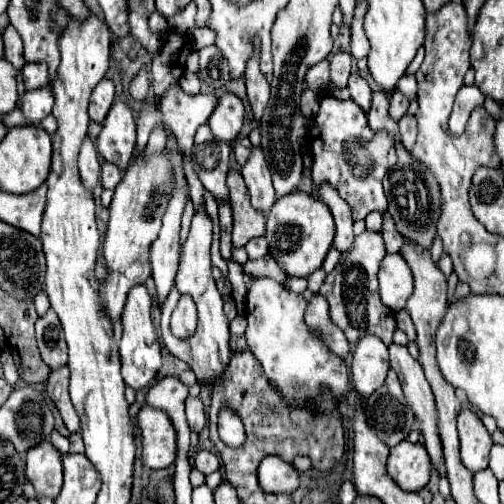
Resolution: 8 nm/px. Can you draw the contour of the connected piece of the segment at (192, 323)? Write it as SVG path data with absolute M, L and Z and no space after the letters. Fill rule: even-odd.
M180 296L174 312L172 312L172 320L170 320L170 330L176 338L190 338L196 330L196 306L194 300L190 296Z

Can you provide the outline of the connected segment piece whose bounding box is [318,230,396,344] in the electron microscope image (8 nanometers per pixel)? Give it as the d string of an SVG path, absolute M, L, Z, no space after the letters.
M362 232L360 236L356 236L352 250L340 256L340 262L336 266L336 270L332 270L320 292L330 306L330 318L332 322L346 334L350 344L356 344L360 338L374 334L378 338L382 338L382 342L390 344L392 342L392 334L396 330L396 320L394 320L394 312L390 316L390 308L386 308L380 302L378 296L378 268L382 258L386 256L384 250L384 242L382 242L382 234L378 232Z

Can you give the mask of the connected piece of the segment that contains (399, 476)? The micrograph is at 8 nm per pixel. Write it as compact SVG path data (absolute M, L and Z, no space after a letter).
M402 440L398 446L390 450L388 474L402 490L422 490L430 480L430 470L432 462L424 444L412 444L408 440Z

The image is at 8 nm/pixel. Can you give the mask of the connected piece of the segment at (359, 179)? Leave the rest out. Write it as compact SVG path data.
M324 96L320 100L320 110L310 126L310 150L312 150L312 182L320 188L324 182L338 190L338 194L348 202L354 220L364 220L370 212L386 214L388 202L382 190L382 178L390 164L378 164L374 154L368 150L376 132L368 126L364 110L352 100L336 100Z

